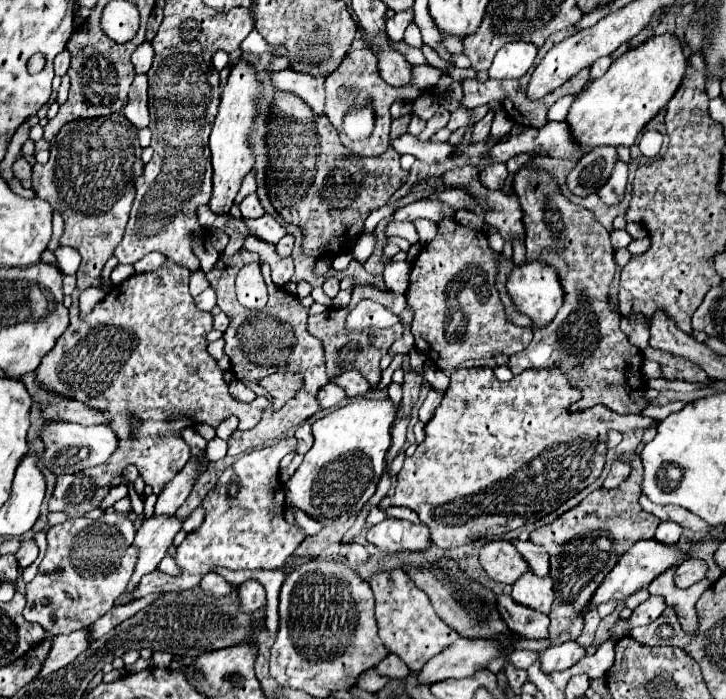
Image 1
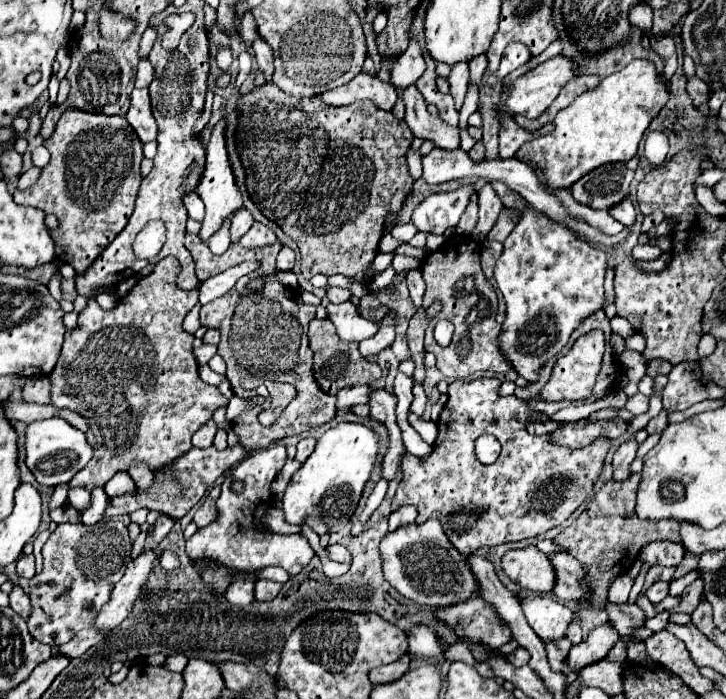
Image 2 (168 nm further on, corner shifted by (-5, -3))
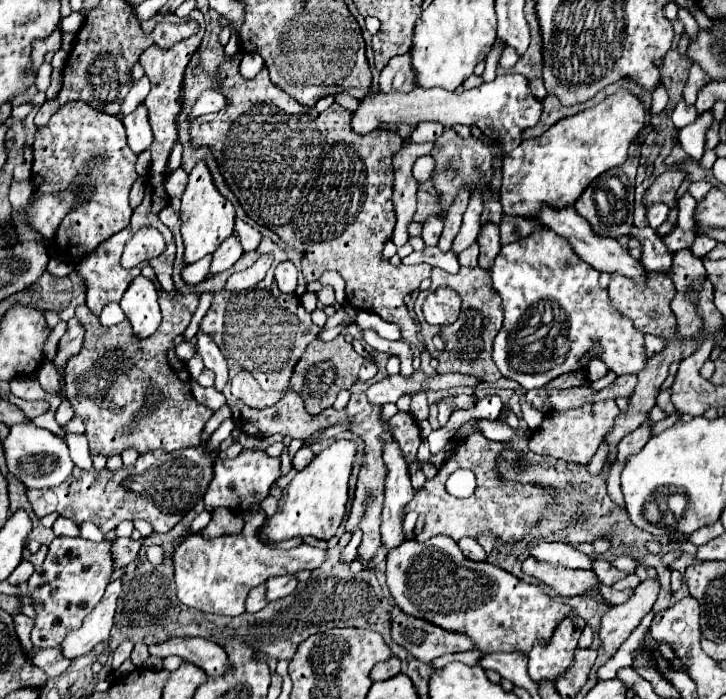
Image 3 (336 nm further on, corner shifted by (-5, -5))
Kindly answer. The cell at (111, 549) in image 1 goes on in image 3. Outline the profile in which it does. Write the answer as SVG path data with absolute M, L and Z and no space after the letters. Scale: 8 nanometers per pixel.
M56 537L52 541L44 563L28 579L28 593L34 597L36 609L36 625L32 629L32 643L36 649L58 647L64 641L64 635L80 627L84 617L102 599L114 571L110 545L110 539L92 543L82 537Z

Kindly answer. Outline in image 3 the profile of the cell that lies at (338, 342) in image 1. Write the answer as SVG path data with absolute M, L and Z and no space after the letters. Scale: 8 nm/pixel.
M338 335L330 343L324 343L324 341L316 339L306 347L300 361L296 363L288 391L298 393L302 397L304 407L310 415L318 415L320 411L332 407L338 391L348 389L358 381L358 371L360 371L362 363L364 363L364 357L360 357L354 351L354 347L344 341L342 335Z

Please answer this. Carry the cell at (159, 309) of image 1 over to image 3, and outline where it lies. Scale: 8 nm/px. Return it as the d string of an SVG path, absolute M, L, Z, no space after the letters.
M160 291L158 303L162 309L162 323L158 331L148 337L148 345L134 337L128 321L112 327L102 327L96 315L88 311L86 305L76 307L76 317L86 331L86 339L82 351L66 365L64 389L74 413L86 423L86 437L90 441L90 449L100 451L106 457L122 453L122 449L128 447L134 447L138 453L148 453L152 449L176 451L184 447L198 447L206 421L214 415L212 409L198 405L198 401L190 395L190 373L186 369L186 363L174 357L174 337L184 333L184 329L188 327L198 307L198 295L168 295Z

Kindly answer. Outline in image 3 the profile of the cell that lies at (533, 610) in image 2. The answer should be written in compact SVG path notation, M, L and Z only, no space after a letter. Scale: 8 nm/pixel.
M578 615L564 619L546 645L536 645L528 655L528 675L534 683L556 681L566 673L574 661L574 651L578 647L578 637L582 633L584 621Z

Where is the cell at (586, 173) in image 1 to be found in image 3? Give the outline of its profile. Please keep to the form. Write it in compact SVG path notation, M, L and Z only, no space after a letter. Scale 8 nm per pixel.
M636 141L634 147L630 149L630 157L626 159L624 167L614 167L608 169L606 173L602 173L596 181L592 181L588 185L588 189L582 193L582 197L574 203L574 209L578 211L580 217L584 217L588 223L592 223L592 231L596 231L596 235L604 235L604 237L632 237L632 213L634 213L634 177L636 177L636 165L638 165L638 149L636 149Z

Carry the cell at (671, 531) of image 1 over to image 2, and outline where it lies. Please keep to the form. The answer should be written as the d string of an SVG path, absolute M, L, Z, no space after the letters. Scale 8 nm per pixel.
M656 541L656 543L648 543L642 551L640 551L640 559L650 563L650 565L664 565L664 567L672 567L678 565L684 557L686 549L682 543L676 541Z

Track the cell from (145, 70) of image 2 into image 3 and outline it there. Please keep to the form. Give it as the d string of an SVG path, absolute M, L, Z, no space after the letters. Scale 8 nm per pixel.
M142 77L140 81L134 81L134 85L132 85L132 89L128 91L124 103L120 105L120 115L118 115L118 117L124 119L124 115L130 115L140 103L144 103L148 91L150 91L150 81L148 81L148 77Z

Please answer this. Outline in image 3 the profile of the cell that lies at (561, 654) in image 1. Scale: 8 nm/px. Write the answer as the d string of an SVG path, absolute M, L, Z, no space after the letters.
M646 579L634 589L632 597L626 603L608 609L600 625L600 641L604 655L612 657L618 651L618 647L628 639L628 635L640 625L642 617L650 613L654 601L658 599L658 593L660 581Z

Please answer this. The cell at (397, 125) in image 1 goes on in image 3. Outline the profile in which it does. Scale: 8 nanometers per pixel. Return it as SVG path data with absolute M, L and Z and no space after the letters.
M236 53L218 67L214 79L226 97L226 107L190 123L192 147L210 147L226 185L232 189L252 221L272 229L280 241L306 241L298 245L306 283L320 279L324 271L338 271L346 281L346 301L350 307L358 311L372 311L384 321L396 323L406 343L418 343L416 323L402 299L430 277L432 267L426 263L394 267L390 261L382 259L384 243L390 241L396 223L392 205L392 155L402 147L402 139L384 129L368 135L356 135L350 129L352 113L348 109L342 109L338 103L330 105L322 113L314 107L302 107L270 81L266 67L254 79L244 79L238 69L240 59L242 55Z

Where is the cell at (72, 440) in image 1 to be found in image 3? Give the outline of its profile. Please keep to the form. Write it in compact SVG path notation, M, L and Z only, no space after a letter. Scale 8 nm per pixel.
M18 423L12 425L10 435L2 441L4 459L8 465L8 471L22 481L28 489L42 489L42 487L56 487L66 481L66 477L72 473L74 463L68 455L68 445L64 439L56 437L48 429L40 429L34 423Z

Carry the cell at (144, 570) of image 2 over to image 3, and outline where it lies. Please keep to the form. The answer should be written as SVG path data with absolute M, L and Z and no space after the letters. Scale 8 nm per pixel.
M114 581L106 587L104 597L94 607L94 611L84 619L84 623L68 633L64 637L64 643L60 643L60 653L66 659L78 659L92 651L98 643L106 641L110 635L110 629L114 625L114 613L116 613L116 601L122 589L122 581Z

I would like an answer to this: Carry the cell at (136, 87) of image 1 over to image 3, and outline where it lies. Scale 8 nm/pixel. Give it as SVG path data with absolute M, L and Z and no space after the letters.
M140 105L132 115L124 119L126 135L128 135L128 147L138 155L146 151L152 143L152 131L148 123L148 111L144 105Z

